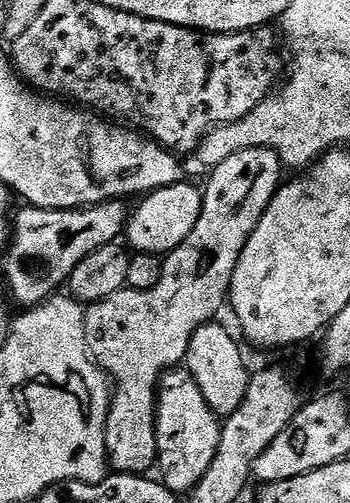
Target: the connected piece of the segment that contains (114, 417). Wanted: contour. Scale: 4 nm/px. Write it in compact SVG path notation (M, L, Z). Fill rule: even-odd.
M258 147L257 149L245 149L241 153L233 153L233 157L221 161L221 165L217 165L211 172L211 180L208 181L207 187L203 191L203 212L197 221L197 225L193 229L193 233L189 233L189 237L185 237L185 241L177 249L173 249L171 254L166 256L163 263L163 276L161 281L151 291L133 291L124 289L113 293L113 297L105 297L100 303L92 303L85 311L85 341L87 347L91 350L91 358L94 359L100 369L106 373L107 378L113 384L113 394L111 397L111 408L109 409L109 417L107 418L107 458L110 466L116 472L124 475L141 475L151 470L157 463L157 429L155 428L155 411L157 408L157 396L159 393L159 381L169 371L174 371L186 360L187 350L189 349L189 341L193 341L193 333L197 333L197 329L201 329L205 324L212 322L216 318L215 315L228 302L231 294L231 282L233 281L233 273L237 269L237 261L241 257L241 253L245 249L245 245L249 241L249 237L253 233L253 229L257 229L257 225L261 221L261 217L265 213L265 209L273 201L273 197L278 193L281 184L284 182L285 168L279 155L275 151L270 151L267 147Z

